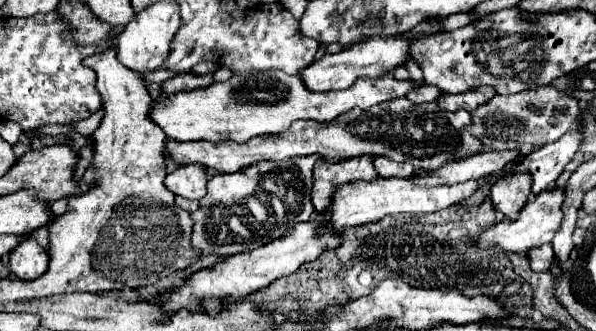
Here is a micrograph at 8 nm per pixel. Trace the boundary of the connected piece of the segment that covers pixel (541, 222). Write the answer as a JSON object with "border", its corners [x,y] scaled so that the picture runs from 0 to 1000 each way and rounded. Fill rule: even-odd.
{"border":[[[933,565],[926,577],[913,577],[909,589],[899,589],[896,601],[889,601],[889,613],[883,613],[883,625],[872,637],[872,656],[866,668],[856,662],[842,662],[839,674],[826,680],[819,698],[812,698],[802,722],[805,746],[836,746],[846,764],[883,764],[893,746],[923,734],[943,674],[943,613],[950,601],[950,571],[946,565]]]}

